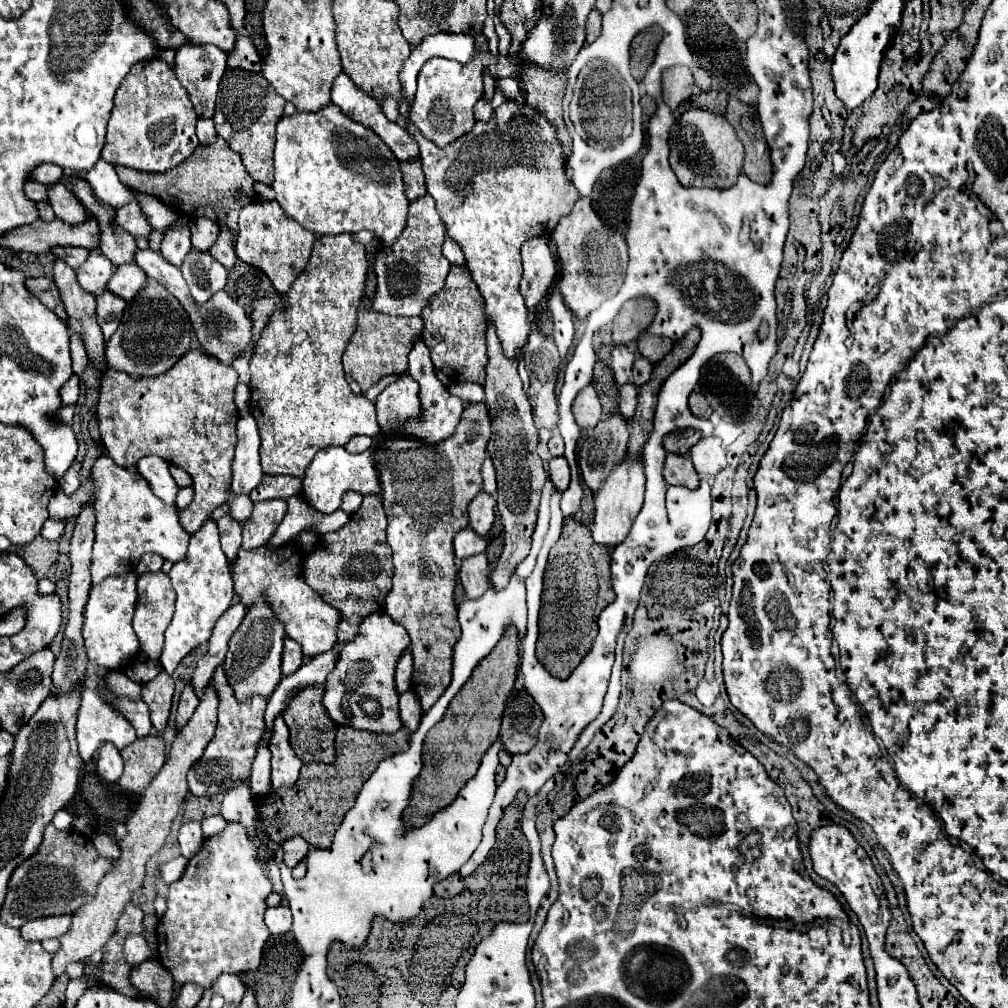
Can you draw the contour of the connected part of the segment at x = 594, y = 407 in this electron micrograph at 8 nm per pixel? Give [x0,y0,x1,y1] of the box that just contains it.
[572,387,602,429]

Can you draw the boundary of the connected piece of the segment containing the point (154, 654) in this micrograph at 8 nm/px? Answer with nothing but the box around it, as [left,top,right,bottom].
[134,571,176,661]

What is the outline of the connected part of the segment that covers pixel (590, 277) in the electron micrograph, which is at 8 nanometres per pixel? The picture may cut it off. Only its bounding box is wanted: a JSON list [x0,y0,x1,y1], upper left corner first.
[552,197,628,319]

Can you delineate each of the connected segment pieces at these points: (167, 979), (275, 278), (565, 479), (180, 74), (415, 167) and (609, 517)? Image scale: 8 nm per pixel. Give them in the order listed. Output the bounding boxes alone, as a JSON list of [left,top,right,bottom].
[[130,961,172,1007],[236,201,316,293],[548,457,570,491],[176,45,226,117],[400,161,426,201],[592,457,644,547]]

